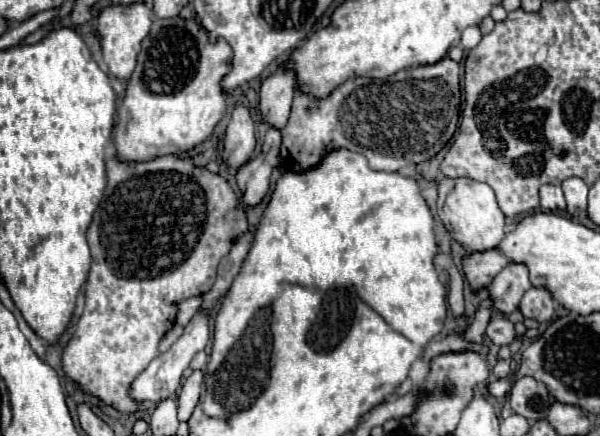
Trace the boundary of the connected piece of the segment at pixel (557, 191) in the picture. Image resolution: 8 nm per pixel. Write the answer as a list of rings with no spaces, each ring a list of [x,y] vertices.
[[[546,184],[540,188],[540,204],[546,212],[564,212],[566,210],[566,198],[560,186]]]

